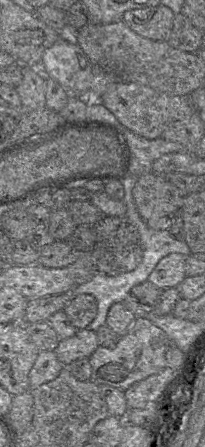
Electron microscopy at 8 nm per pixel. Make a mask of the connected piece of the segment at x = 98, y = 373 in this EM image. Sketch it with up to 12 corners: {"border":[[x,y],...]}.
{"border":[[145,316],[89,357],[91,380],[125,391],[167,367],[169,338]]}

